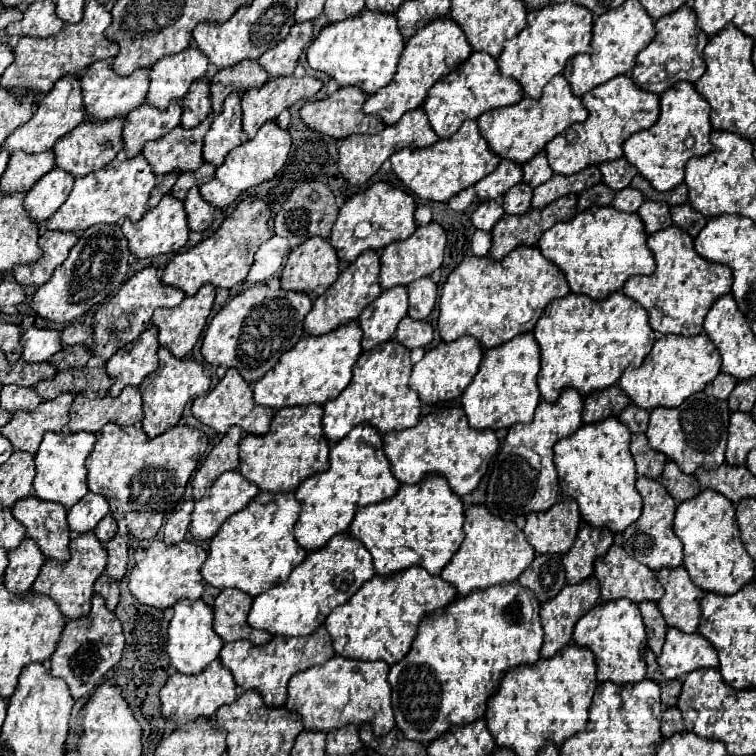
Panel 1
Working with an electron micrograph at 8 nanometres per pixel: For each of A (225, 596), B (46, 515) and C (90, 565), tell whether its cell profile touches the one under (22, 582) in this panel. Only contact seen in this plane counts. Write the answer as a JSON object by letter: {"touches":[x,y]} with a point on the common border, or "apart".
{"A":"apart","B":{"touches":[37,546]},"C":{"touches":[37,574]}}

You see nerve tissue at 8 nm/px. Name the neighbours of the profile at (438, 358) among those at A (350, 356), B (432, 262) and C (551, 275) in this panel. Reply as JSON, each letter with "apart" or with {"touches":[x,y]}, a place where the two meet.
{"A":"apart","B":"apart","C":{"touches":[466,336]}}

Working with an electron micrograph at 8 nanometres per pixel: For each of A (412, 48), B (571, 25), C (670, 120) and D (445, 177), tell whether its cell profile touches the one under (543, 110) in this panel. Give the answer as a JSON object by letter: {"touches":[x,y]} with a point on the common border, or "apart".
{"A":"apart","B":{"touches":[543,88]},"C":"apart","D":{"touches":[486,141]}}

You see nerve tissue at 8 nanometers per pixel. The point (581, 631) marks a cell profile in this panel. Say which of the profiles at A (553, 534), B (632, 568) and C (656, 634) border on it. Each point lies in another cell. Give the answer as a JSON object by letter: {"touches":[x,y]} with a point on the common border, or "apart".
{"A":"apart","B":{"touches":[618,599]},"C":{"touches":[643,623]}}

